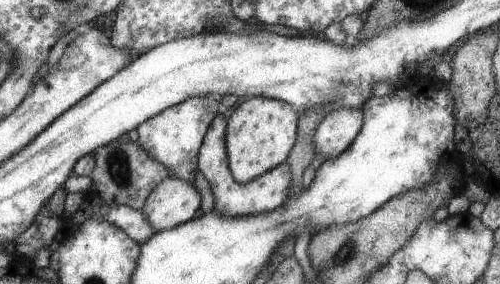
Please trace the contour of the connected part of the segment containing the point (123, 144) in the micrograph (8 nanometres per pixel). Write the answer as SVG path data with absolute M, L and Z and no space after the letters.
M118 138L109 144L96 148L92 154L96 167L90 173L93 181L91 191L98 191L100 197L110 205L127 205L141 210L154 188L169 177L169 169L149 156L138 143Z

